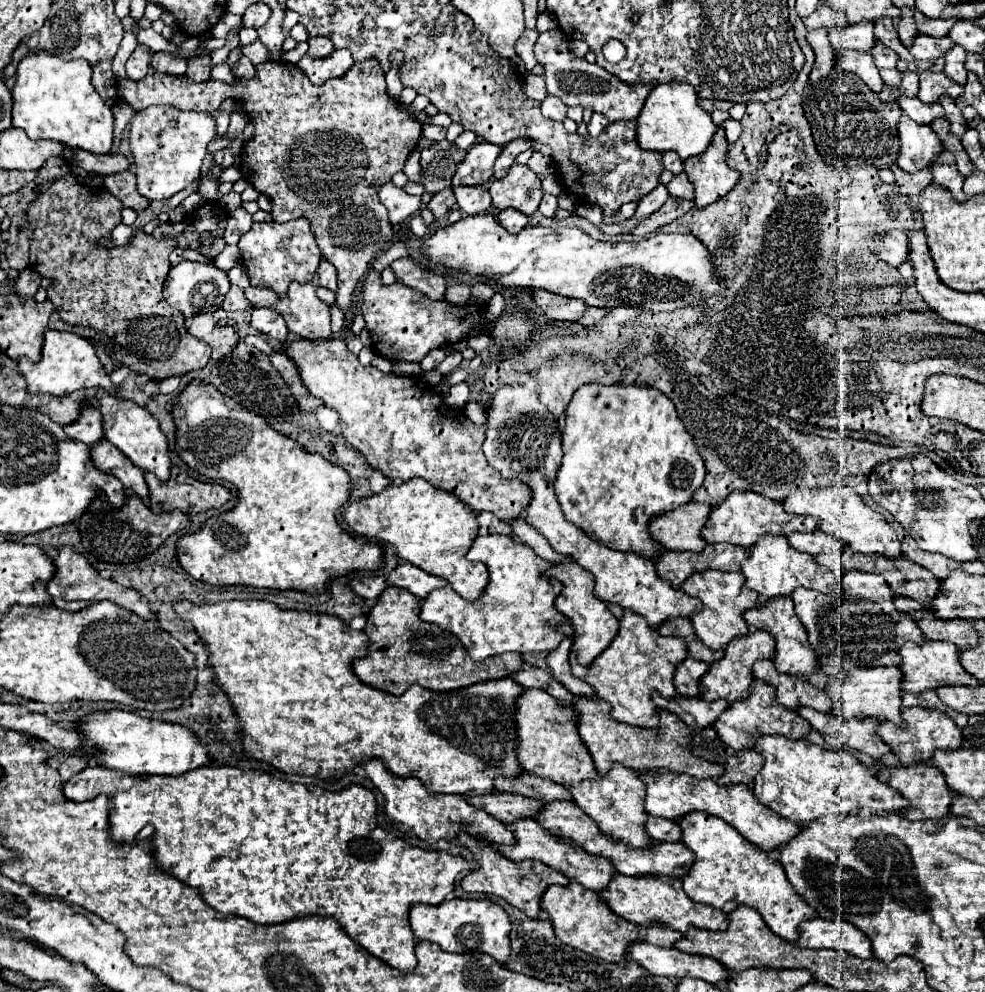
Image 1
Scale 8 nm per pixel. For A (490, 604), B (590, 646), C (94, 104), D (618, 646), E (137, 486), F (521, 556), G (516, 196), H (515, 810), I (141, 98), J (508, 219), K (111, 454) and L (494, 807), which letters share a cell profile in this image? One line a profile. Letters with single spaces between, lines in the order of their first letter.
A F
B
C
D
E K
G
H L
I
J

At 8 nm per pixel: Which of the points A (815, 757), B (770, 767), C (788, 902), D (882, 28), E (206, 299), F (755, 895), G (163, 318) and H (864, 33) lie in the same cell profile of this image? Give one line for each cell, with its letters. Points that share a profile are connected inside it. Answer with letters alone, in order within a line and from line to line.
A B
C F
D
E
G
H

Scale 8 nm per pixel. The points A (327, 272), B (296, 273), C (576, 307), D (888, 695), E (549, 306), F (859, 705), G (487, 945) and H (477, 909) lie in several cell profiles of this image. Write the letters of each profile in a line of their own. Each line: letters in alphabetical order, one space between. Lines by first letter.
A
B
C E
D F
G H

